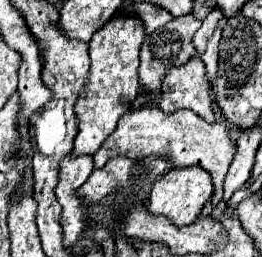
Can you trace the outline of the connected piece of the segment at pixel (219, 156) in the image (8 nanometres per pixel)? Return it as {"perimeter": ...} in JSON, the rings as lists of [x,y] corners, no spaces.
{"perimeter":[[[145,106],[141,110],[127,112],[125,116],[121,116],[121,120],[117,122],[117,128],[105,140],[105,144],[101,144],[101,148],[95,152],[93,160],[95,160],[95,168],[101,168],[101,166],[105,166],[105,162],[109,158],[115,158],[119,154],[127,154],[131,158],[159,154],[159,156],[167,156],[171,160],[173,168],[201,166],[203,170],[207,170],[211,174],[213,184],[215,184],[215,194],[213,194],[215,198],[211,198],[211,204],[213,204],[211,216],[221,220],[227,212],[227,202],[223,200],[223,180],[233,162],[235,150],[237,150],[237,146],[229,138],[229,130],[223,120],[209,124],[203,118],[199,118],[195,112],[189,112],[189,110],[177,110],[177,112],[165,114],[155,106],[153,108]]]}

